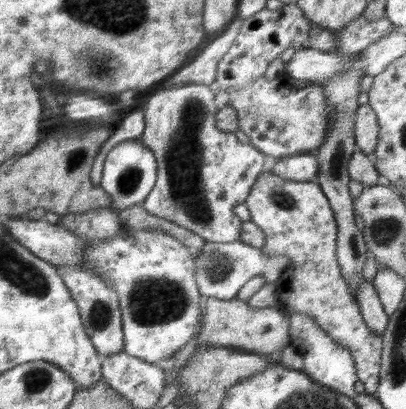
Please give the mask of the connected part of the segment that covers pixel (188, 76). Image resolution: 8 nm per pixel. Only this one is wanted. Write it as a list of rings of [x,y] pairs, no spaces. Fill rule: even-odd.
[[[238,16],[218,33],[218,36],[211,40],[208,46],[202,49],[200,56],[194,58],[185,66],[185,69],[178,70],[167,82],[160,84],[159,87],[169,87],[176,83],[196,83],[199,85],[213,86],[216,78],[216,71],[221,58],[228,52],[228,49],[237,40],[238,33],[241,31],[242,19]]]

